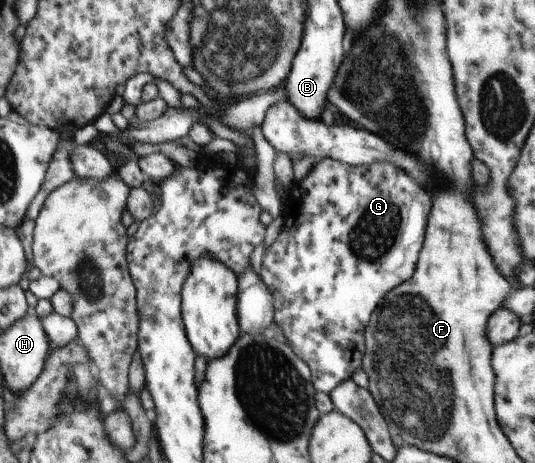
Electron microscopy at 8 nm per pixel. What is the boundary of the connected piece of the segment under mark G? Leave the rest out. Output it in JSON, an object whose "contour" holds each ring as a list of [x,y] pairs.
{"contour":[[[326,157],[318,159],[318,162],[312,166],[310,174],[295,185],[295,189],[291,197],[282,203],[282,214],[285,218],[284,228],[275,242],[266,248],[263,255],[262,267],[259,276],[262,282],[268,286],[268,290],[272,292],[274,304],[274,322],[280,326],[283,339],[296,352],[296,356],[300,356],[312,372],[312,384],[316,391],[322,391],[330,394],[341,381],[350,379],[354,372],[358,371],[362,364],[362,359],[366,351],[365,328],[370,322],[372,312],[376,310],[376,306],[380,304],[380,300],[384,298],[398,284],[406,282],[412,278],[416,262],[418,262],[418,254],[424,242],[424,230],[426,230],[426,220],[428,220],[428,212],[430,212],[430,196],[428,192],[416,184],[402,168],[396,168],[394,164],[368,164],[368,166],[348,166],[348,174],[340,174],[340,162],[338,160]]]}

